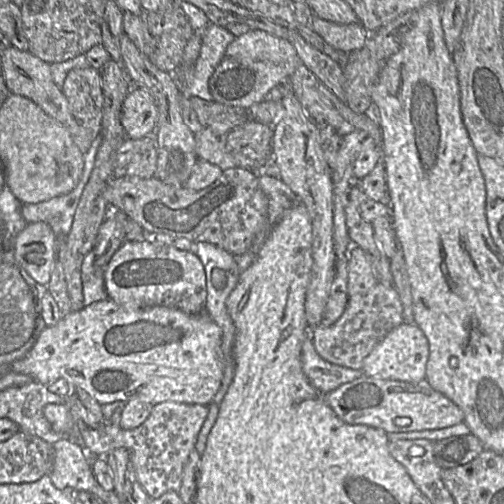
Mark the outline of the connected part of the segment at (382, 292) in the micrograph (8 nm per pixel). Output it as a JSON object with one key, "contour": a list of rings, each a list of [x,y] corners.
{"contour":[[[378,282],[364,295],[349,297],[341,317],[332,325],[319,324],[311,328],[317,353],[326,361],[347,368],[361,370],[363,360],[385,336],[404,321],[404,307],[394,286]]]}

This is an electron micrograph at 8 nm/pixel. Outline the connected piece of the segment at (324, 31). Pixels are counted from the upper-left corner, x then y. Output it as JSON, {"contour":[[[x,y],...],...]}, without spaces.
{"contour":[[[316,16],[312,23],[312,30],[336,50],[346,54],[360,50],[370,36],[360,21],[339,24]]]}

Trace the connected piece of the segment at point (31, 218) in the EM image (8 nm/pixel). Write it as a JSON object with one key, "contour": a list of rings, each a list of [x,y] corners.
{"contour":[[[101,133],[91,141],[89,149],[84,154],[81,177],[71,192],[44,202],[22,205],[21,214],[27,223],[44,222],[52,228],[57,238],[66,240],[77,205],[93,170],[100,144]]]}

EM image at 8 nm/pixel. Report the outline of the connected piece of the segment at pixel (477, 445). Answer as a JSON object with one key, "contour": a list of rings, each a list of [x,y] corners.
{"contour":[[[471,433],[445,438],[433,444],[434,457],[442,469],[464,465],[484,449],[482,442]]]}

